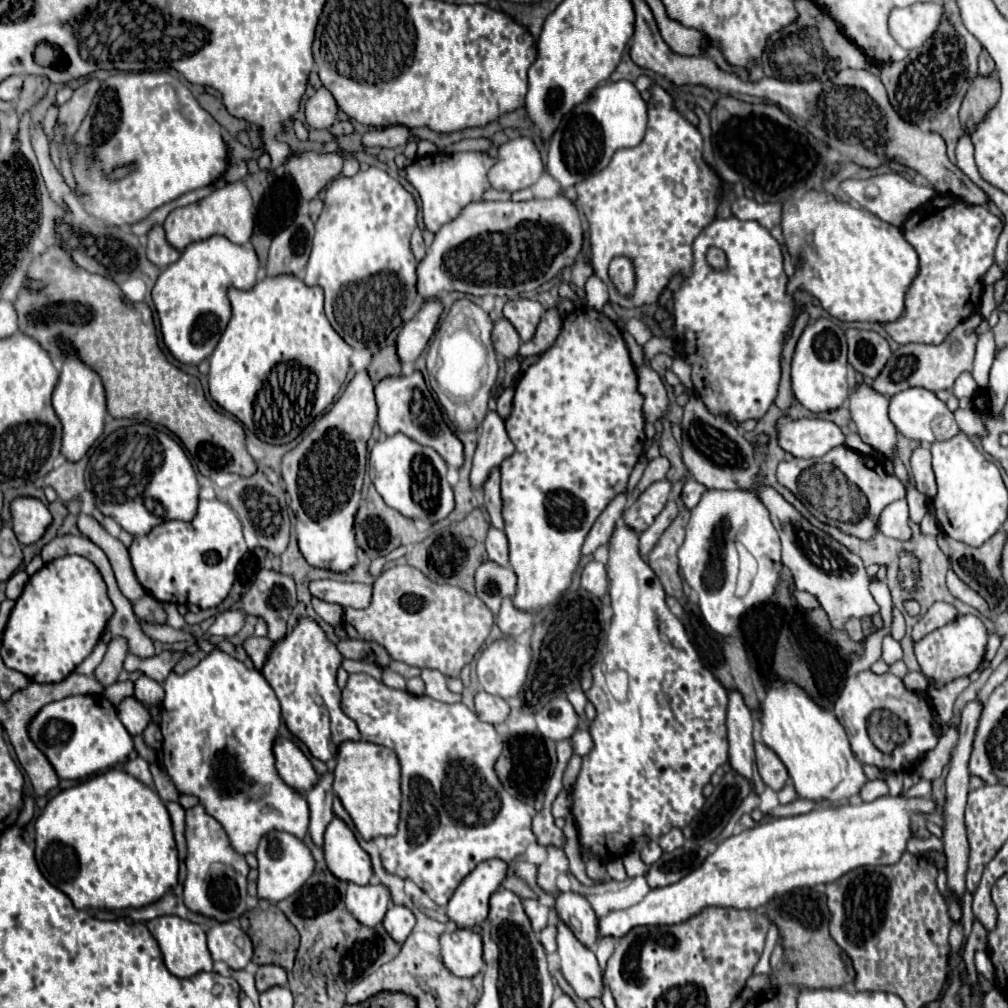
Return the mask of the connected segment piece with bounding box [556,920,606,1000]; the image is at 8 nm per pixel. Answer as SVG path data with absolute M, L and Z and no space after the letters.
M558 920L558 954L562 958L562 974L566 982L574 988L578 998L602 998L602 990L606 986L604 974L596 960L592 948L586 948L582 942L574 938L570 928Z

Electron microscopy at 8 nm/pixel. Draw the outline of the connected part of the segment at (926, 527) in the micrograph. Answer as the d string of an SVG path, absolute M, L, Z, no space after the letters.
M928 510L928 514L924 516L924 520L920 522L921 531L924 534L938 535L941 532L938 521L932 516L932 510Z

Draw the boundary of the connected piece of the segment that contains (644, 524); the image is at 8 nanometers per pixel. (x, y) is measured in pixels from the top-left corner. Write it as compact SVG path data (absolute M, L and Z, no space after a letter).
M660 480L660 482L654 482L652 486L648 486L640 494L640 498L630 506L630 510L626 510L624 524L634 528L638 534L644 532L666 506L666 502L670 498L670 488L672 488L670 480Z

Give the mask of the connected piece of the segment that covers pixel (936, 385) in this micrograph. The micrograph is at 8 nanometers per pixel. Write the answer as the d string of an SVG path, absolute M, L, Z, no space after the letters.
M972 314L970 318L966 318L964 322L960 322L942 344L930 346L930 344L904 344L900 346L890 360L886 362L886 366L882 368L882 372L870 382L870 386L884 394L884 396L894 396L906 388L912 386L922 386L926 390L938 392L938 390L952 390L956 378L964 372L964 370L972 370L972 362L974 362L974 352L976 352L976 342L978 336L974 334L974 328L980 324L980 316Z

